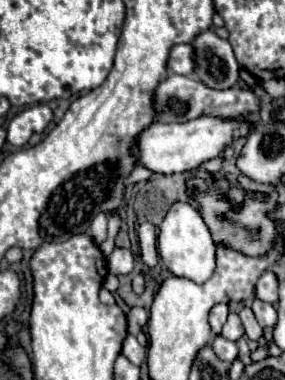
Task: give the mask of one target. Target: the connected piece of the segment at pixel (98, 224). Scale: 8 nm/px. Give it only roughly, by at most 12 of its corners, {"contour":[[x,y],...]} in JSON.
{"contour":[[106,215],[92,219],[90,231],[98,245],[106,239]]}

